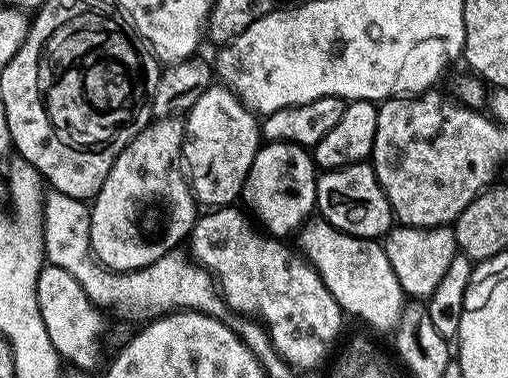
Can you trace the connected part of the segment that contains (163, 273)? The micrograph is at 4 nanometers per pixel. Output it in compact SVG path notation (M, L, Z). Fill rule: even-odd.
M180 249L171 250L159 256L155 264L147 264L147 268L136 272L114 273L110 277L113 279L109 282L109 290L103 291L101 298L99 297L100 305L113 308L119 317L130 318L133 322L138 321L137 323L162 317L169 311L224 315L227 307L213 275L208 274L203 267L181 253Z

